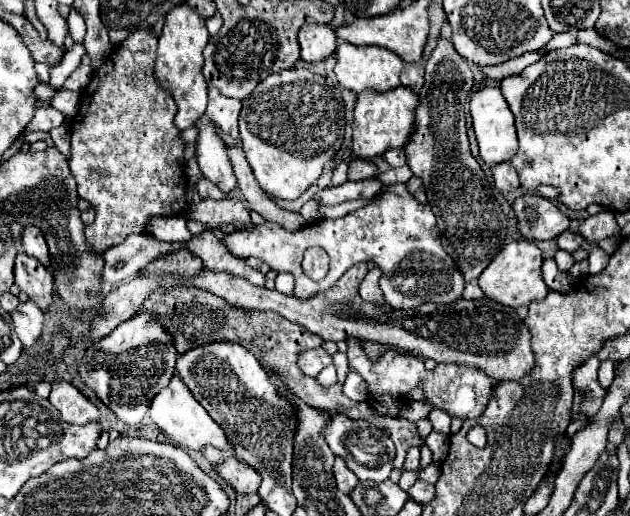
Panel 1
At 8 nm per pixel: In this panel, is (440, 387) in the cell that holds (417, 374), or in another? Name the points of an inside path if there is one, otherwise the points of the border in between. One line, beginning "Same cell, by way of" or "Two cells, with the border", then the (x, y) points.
Same cell, by way of (430, 378)

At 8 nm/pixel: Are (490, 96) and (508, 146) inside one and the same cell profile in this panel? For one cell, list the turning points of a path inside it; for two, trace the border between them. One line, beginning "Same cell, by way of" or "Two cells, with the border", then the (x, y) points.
Same cell, by way of (498, 119)

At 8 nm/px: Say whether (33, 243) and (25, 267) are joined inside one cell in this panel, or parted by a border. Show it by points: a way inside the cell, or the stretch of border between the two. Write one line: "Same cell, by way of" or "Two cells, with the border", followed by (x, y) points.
Two cells, with the border (21, 251), (23, 253), (29, 254), (30, 256), (33, 256), (34, 258), (37, 258), (44, 266), (49, 267)

